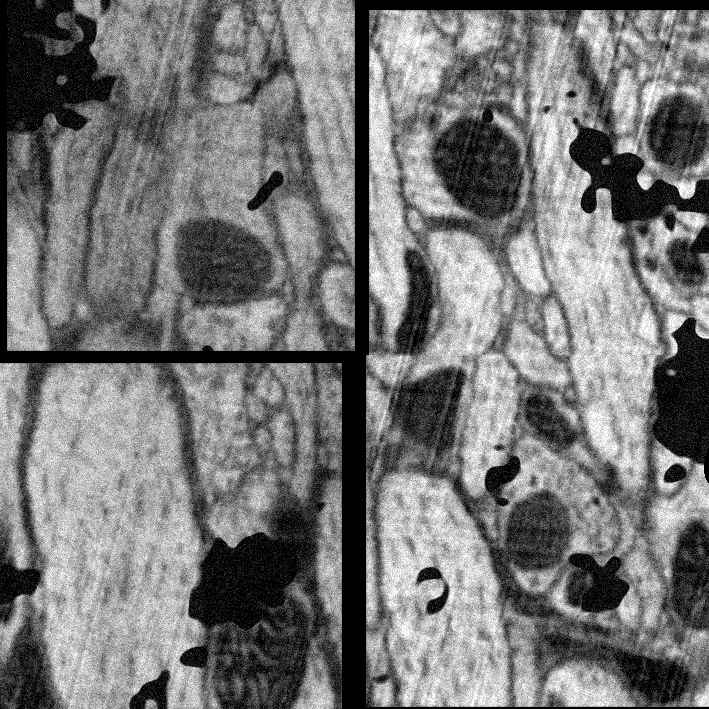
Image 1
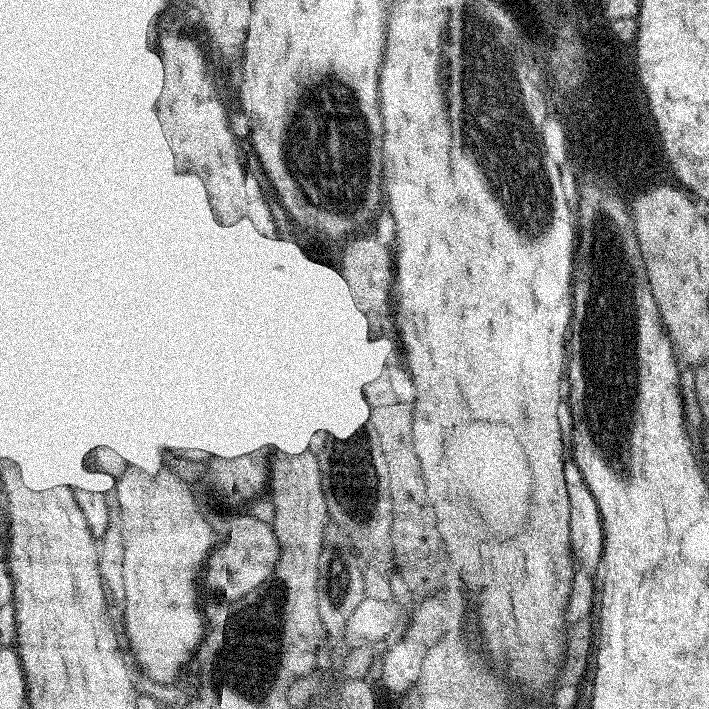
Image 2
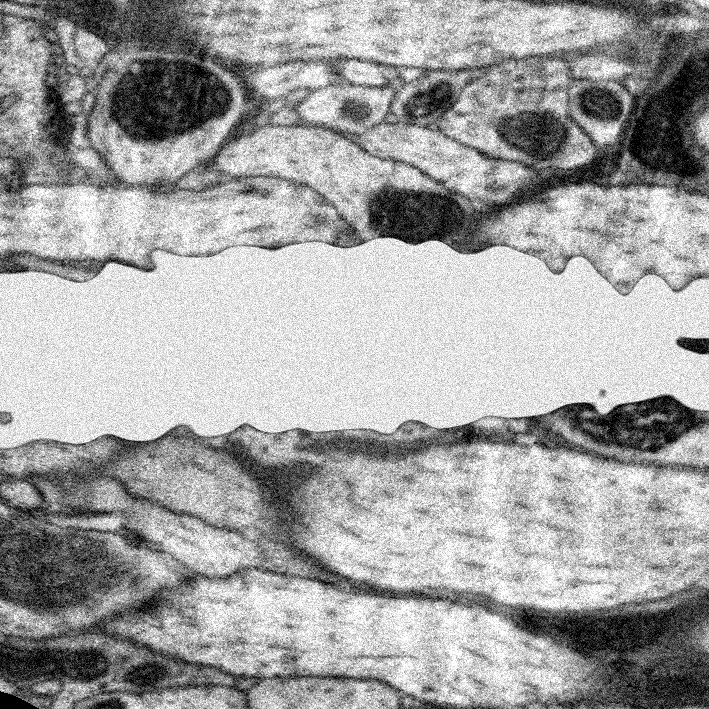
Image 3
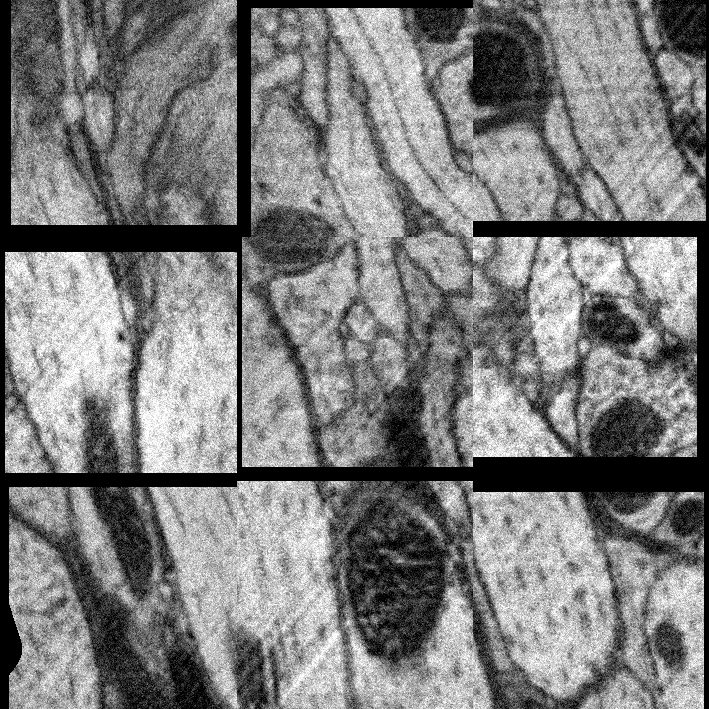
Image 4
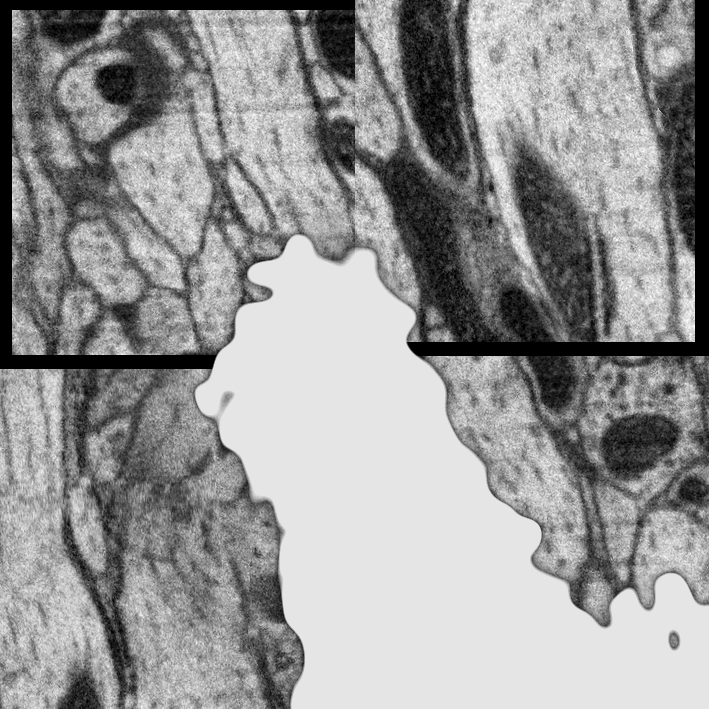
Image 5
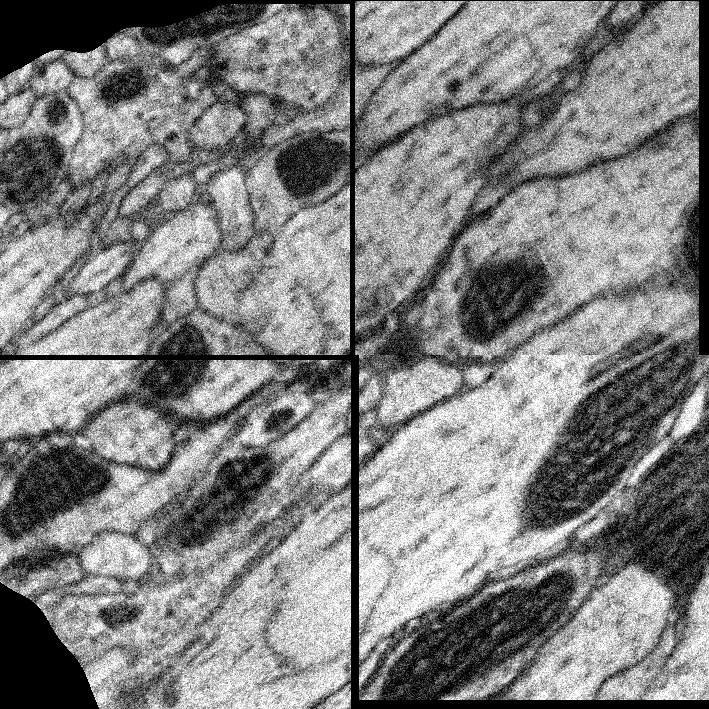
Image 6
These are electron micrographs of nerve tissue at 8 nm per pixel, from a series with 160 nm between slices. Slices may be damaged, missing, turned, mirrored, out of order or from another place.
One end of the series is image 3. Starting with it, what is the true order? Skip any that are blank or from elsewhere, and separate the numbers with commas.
3, 1, 4, 5, 2, 6

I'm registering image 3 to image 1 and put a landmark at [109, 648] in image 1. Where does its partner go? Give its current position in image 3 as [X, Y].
[554, 548]

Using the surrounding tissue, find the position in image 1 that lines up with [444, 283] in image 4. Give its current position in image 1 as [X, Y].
[378, 352]

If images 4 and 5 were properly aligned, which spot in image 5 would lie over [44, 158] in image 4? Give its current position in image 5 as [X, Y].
[32, 549]

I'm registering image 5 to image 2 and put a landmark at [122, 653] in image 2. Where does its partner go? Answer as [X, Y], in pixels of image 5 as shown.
[192, 18]

